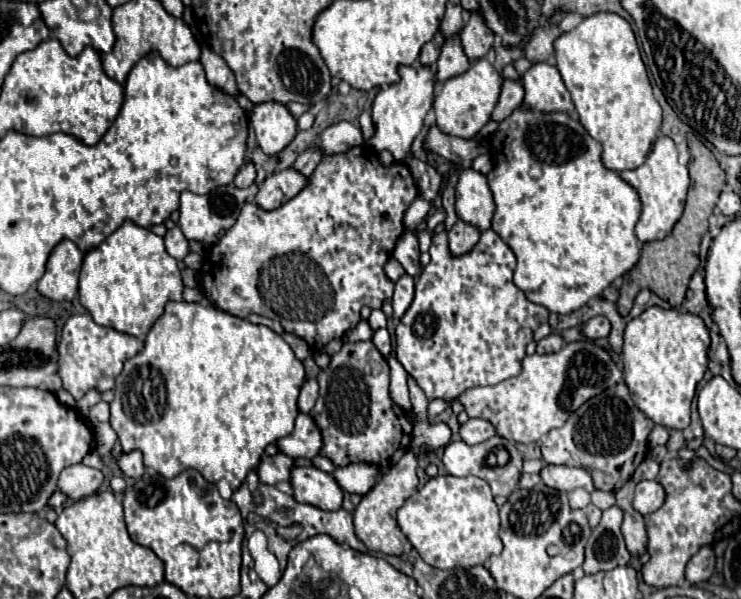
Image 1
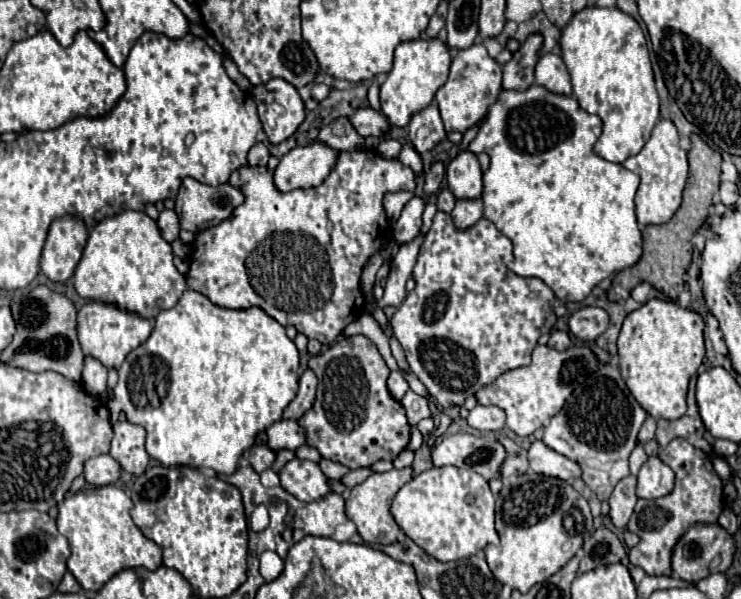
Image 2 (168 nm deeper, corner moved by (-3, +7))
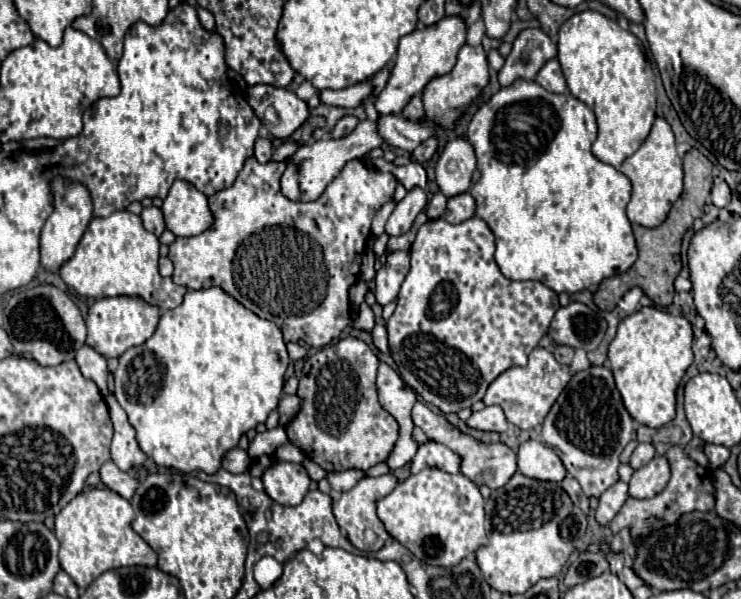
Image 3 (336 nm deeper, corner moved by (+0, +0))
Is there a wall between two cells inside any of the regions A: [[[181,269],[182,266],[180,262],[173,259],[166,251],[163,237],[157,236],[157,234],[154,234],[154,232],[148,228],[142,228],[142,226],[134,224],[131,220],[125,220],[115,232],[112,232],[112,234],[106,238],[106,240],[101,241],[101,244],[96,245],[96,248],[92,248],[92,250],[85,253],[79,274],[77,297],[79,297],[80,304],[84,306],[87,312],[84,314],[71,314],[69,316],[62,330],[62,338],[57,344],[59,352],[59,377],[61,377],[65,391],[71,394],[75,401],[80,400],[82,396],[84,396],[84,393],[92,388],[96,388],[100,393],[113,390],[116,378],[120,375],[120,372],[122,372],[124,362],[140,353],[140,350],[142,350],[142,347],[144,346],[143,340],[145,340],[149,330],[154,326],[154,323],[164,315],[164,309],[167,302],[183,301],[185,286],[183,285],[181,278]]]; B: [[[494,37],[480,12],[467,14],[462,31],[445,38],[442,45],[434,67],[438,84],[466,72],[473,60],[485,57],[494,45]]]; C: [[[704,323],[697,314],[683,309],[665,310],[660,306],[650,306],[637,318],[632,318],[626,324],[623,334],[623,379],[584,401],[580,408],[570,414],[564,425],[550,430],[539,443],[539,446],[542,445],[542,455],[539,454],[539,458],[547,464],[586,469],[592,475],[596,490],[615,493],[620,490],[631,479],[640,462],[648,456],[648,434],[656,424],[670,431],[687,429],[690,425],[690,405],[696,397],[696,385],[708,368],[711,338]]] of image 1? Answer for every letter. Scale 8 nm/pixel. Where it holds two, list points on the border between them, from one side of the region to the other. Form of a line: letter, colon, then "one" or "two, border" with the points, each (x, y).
A: two, border (86, 312), (97, 323), (130, 333), (142, 341)
B: two, border (459, 33), (461, 48), (471, 62)
C: two, border (623, 379), (633, 403), (654, 425)

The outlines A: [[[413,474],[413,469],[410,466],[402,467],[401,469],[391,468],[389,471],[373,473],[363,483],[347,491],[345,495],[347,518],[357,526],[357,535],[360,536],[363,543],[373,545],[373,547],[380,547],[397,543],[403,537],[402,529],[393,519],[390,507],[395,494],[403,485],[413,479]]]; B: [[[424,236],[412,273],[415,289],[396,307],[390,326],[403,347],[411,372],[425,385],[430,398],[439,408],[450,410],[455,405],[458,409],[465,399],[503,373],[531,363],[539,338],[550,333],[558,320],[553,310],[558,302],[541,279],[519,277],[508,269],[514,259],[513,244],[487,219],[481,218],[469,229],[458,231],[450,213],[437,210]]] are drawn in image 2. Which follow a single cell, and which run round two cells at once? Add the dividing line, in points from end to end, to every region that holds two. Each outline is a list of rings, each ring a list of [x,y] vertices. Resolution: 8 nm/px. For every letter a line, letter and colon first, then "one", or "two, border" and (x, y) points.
A: one
B: one

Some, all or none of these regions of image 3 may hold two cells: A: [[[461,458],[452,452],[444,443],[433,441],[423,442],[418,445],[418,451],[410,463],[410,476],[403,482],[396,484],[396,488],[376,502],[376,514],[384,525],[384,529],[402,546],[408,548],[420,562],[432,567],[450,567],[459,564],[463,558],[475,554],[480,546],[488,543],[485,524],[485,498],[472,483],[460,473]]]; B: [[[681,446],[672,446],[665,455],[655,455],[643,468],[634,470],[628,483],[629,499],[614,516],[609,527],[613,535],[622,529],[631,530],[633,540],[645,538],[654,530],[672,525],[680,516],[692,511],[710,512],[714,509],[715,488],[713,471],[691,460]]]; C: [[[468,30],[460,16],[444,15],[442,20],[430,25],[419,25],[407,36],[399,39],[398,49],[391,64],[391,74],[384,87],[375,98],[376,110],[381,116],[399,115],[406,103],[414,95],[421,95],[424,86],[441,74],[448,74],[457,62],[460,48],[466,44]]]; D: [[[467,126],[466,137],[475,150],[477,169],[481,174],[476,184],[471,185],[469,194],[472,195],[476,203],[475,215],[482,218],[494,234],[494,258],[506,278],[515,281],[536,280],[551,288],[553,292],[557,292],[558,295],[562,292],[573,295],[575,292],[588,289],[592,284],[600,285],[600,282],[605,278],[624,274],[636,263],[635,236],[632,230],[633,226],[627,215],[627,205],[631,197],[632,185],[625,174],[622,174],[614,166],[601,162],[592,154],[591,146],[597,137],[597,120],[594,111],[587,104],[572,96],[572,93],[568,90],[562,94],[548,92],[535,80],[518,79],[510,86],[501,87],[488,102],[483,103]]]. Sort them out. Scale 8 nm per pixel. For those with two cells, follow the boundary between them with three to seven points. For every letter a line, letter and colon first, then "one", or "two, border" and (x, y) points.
A: two, border (411, 473), (416, 473), (426, 467), (439, 467), (449, 473), (459, 473)
B: two, border (665, 455), (670, 469), (670, 476), (666, 485), (651, 497), (630, 498)
C: one
D: one

